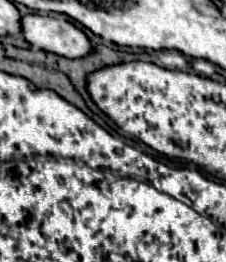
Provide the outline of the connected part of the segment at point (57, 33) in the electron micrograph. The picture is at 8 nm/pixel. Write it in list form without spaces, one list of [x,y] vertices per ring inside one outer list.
[[[24,16],[22,32],[34,48],[64,58],[82,58],[94,52],[88,36],[64,16]]]

